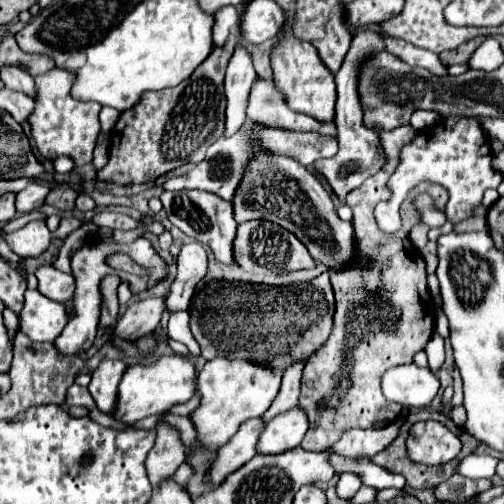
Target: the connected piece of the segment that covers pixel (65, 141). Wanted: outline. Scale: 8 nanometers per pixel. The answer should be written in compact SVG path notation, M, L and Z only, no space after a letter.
M53 68L45 74L35 78L37 94L35 94L35 108L29 114L27 122L31 126L31 136L35 146L43 158L55 160L57 156L73 158L75 166L89 164L93 158L95 140L101 132L99 128L99 110L101 104L97 102L81 102L71 96L71 86L75 82L75 74L63 68Z

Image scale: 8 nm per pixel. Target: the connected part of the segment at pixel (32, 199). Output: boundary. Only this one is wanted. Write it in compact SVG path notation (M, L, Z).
M29 184L21 192L17 192L17 212L19 214L25 214L25 212L39 210L43 206L43 200L45 200L47 194L49 194L49 188L47 186Z

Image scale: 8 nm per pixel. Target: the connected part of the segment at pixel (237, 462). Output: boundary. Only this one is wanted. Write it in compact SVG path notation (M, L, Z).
M251 418L239 428L239 432L225 446L219 448L217 460L211 468L211 482L215 486L219 486L227 474L235 472L257 454L257 438L263 428L265 428L263 418Z

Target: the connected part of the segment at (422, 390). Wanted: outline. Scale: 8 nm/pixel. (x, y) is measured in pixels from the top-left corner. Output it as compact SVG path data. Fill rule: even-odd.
M405 364L387 370L381 388L385 398L391 402L411 408L425 408L437 396L439 380L429 368Z

